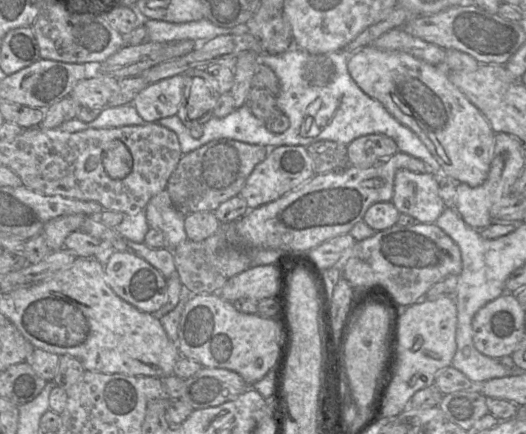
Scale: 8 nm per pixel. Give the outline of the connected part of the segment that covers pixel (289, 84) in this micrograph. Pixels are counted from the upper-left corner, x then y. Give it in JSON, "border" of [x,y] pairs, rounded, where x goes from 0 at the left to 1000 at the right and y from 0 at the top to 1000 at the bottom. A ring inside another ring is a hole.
{"border":[[[559,106],[530,127],[490,124],[489,141],[510,152],[530,182],[532,210],[525,237],[549,274],[548,297],[536,309],[511,302],[504,283],[483,267],[466,240],[424,272],[403,267],[386,288],[386,311],[378,320],[363,313],[361,297],[335,265],[300,276],[298,283],[335,306],[348,357],[422,318],[504,339],[586,339],[614,323],[662,334],[686,313],[730,309],[751,325],[760,350],[806,371],[833,408],[842,403],[838,382],[798,318],[747,270],[721,233],[702,224],[679,198],[660,159],[662,129],[650,118],[591,124]]]}

